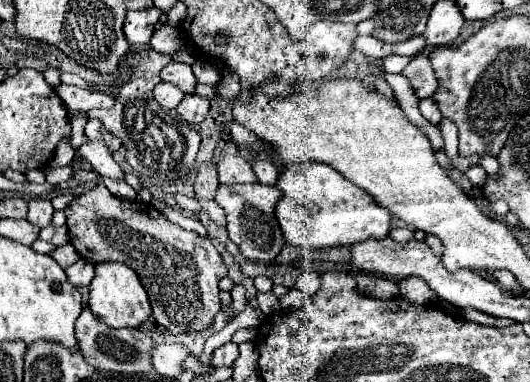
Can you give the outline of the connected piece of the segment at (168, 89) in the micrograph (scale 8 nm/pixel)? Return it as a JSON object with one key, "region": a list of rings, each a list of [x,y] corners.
{"region":[[[158,83],[154,87],[154,99],[164,107],[164,109],[174,109],[180,105],[180,101],[184,99],[184,93],[178,91],[178,87],[174,87],[172,83]]]}

